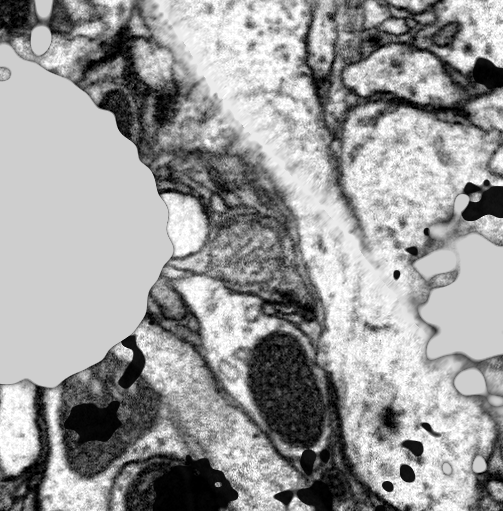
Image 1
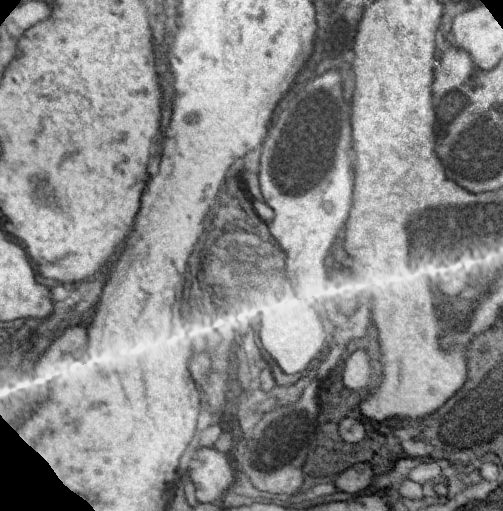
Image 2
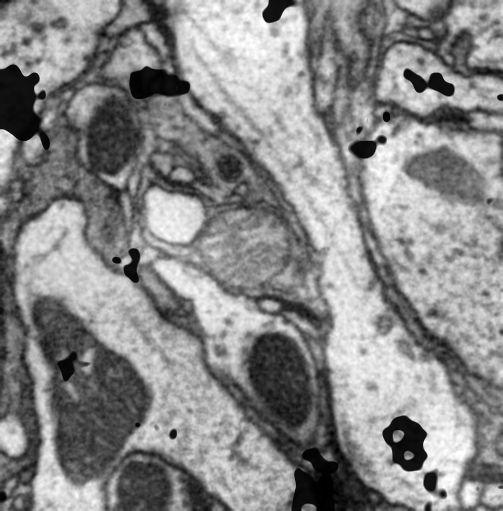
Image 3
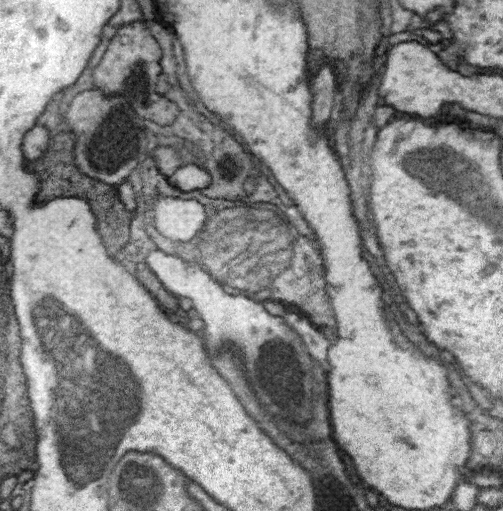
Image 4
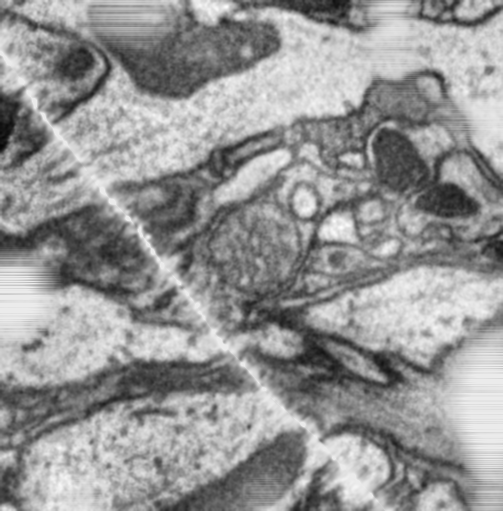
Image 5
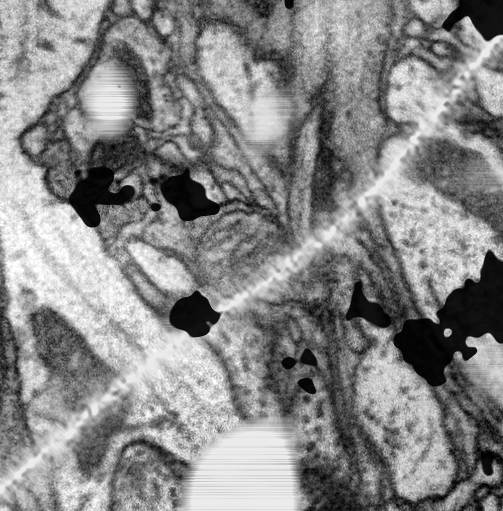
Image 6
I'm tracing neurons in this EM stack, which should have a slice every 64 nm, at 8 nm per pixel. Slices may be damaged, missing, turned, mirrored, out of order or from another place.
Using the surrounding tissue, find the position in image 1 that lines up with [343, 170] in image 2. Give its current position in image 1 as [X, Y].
[241, 392]

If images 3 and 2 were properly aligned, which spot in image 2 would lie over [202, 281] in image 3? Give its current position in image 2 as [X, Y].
[298, 273]

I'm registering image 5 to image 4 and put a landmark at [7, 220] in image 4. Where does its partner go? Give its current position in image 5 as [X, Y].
[363, 32]

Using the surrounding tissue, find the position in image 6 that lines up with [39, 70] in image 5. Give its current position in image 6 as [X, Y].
[157, 506]

